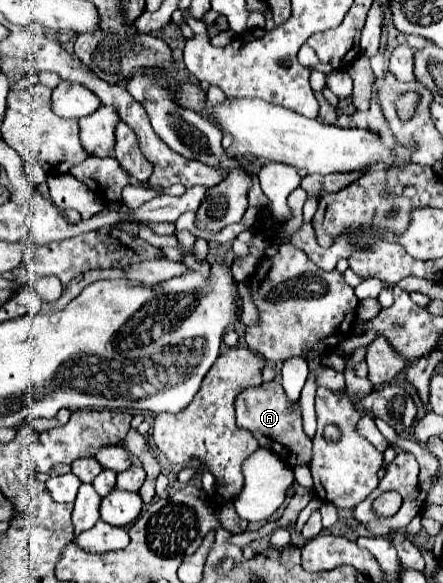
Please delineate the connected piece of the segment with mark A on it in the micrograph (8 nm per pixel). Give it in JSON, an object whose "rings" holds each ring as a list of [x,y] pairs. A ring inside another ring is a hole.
{"rings":[[[276,381],[262,383],[258,387],[246,387],[236,397],[236,423],[240,429],[246,429],[256,435],[260,447],[274,451],[288,467],[310,465],[312,461],[312,441],[302,429],[302,411],[300,403],[290,403],[282,385]]]}

